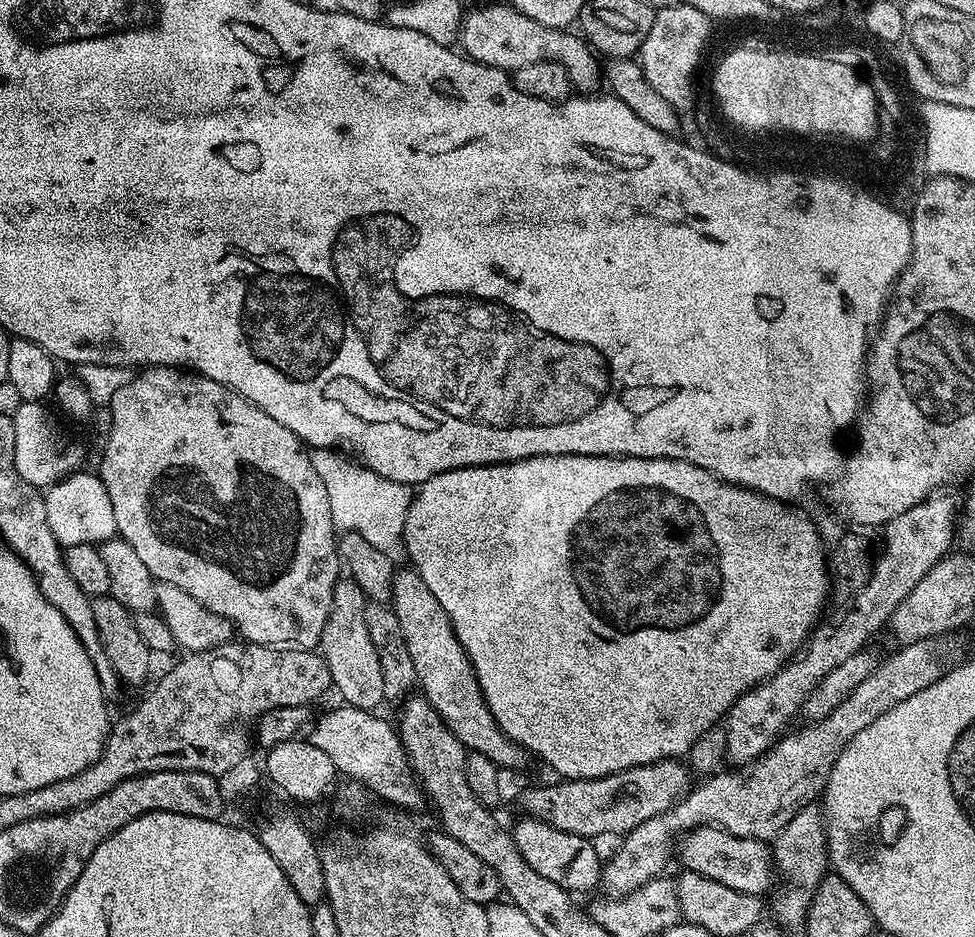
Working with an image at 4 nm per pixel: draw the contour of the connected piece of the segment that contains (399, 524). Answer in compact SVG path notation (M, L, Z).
M330 448L315 449L311 457L314 470L318 478L322 479L330 500L333 529L342 534L357 532L377 550L382 550L386 558L394 562L400 562L400 559L403 561L406 556L404 547L406 514L413 498L409 485L382 478L376 471L365 468L363 463Z

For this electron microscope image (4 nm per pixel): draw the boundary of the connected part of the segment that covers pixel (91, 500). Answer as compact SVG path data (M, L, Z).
M13 339L8 346L8 380L14 382L18 394L22 394L24 402L12 416L14 426L14 466L19 477L37 490L57 482L44 496L46 518L50 522L50 530L60 545L95 544L113 539L117 535L114 522L114 506L110 502L110 494L106 494L106 486L99 475L80 472L77 476L68 476L82 462L82 452L74 444L66 444L65 440L55 432L45 408L31 400L40 400L53 391L58 379L57 361L48 355L47 350L29 340Z

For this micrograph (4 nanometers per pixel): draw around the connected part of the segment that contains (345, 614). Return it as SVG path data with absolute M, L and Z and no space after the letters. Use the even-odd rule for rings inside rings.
M350 578L337 580L318 651L330 670L332 688L340 691L340 696L344 699L341 701L349 708L376 710L379 709L379 704L385 703L385 698L382 662L378 662L374 642L370 642L370 633L366 627L366 606L369 602L358 582Z

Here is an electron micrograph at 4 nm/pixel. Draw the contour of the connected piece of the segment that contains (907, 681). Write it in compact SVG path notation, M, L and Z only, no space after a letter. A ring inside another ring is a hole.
M933 638L897 647L893 656L885 660L883 657L877 663L874 674L864 679L850 693L850 698L834 710L834 714L805 723L805 728L797 732L789 731L751 764L733 767L733 772L721 770L715 776L703 779L673 808L654 818L646 818L642 826L630 830L619 841L620 849L609 860L607 857L603 865L603 887L608 887L612 894L627 894L655 880L668 864L668 839L699 828L701 824L724 828L742 838L774 841L794 814L823 793L830 770L834 770L834 762L838 762L838 754L842 754L850 738L866 730L870 722L882 718L890 706L898 706L898 702L906 702L910 694L918 694L918 690L926 690L926 686L938 682L938 678L945 676L953 667L957 659L955 648L952 638Z

